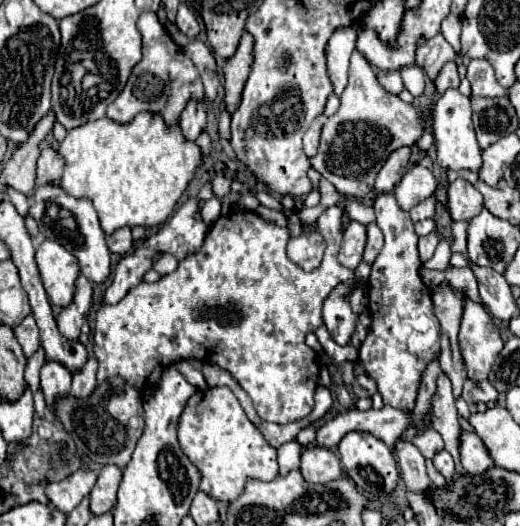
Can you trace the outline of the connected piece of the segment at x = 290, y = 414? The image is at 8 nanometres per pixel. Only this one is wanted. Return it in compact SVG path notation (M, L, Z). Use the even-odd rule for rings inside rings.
M328 207L318 217L318 231L324 231L326 255L322 265L314 271L304 271L296 263L290 263L286 255L286 243L290 239L288 229L266 223L262 217L250 211L234 211L216 219L206 239L194 255L188 255L178 263L178 269L164 275L156 283L142 281L126 299L116 305L104 305L98 311L94 327L94 355L98 357L98 381L120 375L130 386L138 383L156 383L156 373L180 359L204 359L202 363L216 363L230 371L240 387L250 395L258 415L264 421L290 423L300 415L308 415L314 407L314 387L318 385L318 355L304 343L304 337L314 329L310 325L322 325L322 301L338 283L356 285L354 271L338 263L338 251L342 243L340 231L342 207Z

